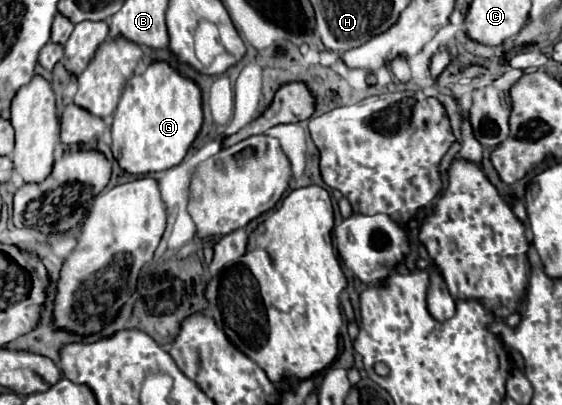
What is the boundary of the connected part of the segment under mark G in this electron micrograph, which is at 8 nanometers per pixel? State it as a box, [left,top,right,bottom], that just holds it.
[111,62,203,174]

